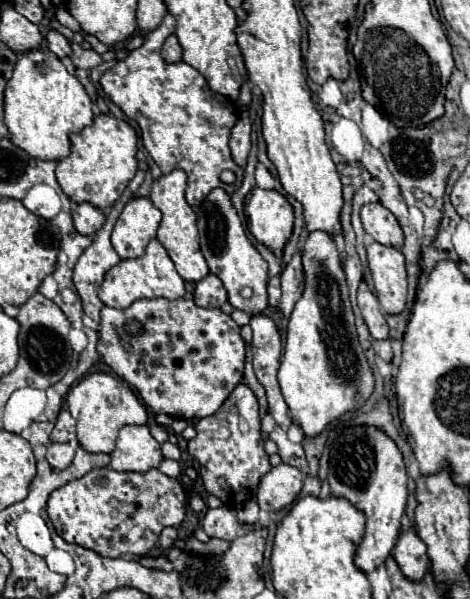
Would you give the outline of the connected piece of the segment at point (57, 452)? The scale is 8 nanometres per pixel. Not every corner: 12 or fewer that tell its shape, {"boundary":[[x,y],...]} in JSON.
{"boundary":[[51,444],[47,462],[65,470],[75,456],[69,444]]}

